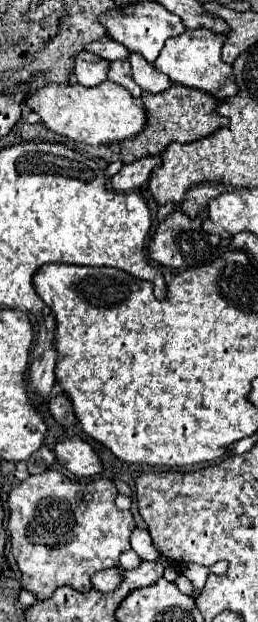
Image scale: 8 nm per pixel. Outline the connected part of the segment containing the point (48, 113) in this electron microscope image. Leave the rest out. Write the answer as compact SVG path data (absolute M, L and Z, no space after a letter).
M105 81L97 87L83 85L57 85L49 83L37 89L27 105L41 115L45 127L53 133L59 133L71 141L85 145L113 145L125 139L139 135L147 127L147 111L141 103L125 91L125 87L117 87L117 83Z

